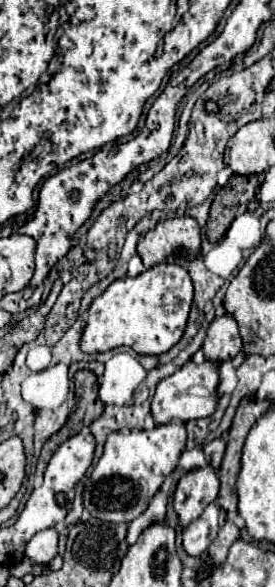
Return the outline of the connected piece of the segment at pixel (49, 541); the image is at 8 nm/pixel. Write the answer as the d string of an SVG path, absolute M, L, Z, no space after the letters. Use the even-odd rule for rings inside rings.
M55 529L39 531L27 543L25 557L29 557L37 565L49 565L55 559L55 555L57 555L57 541L59 541L59 533Z

